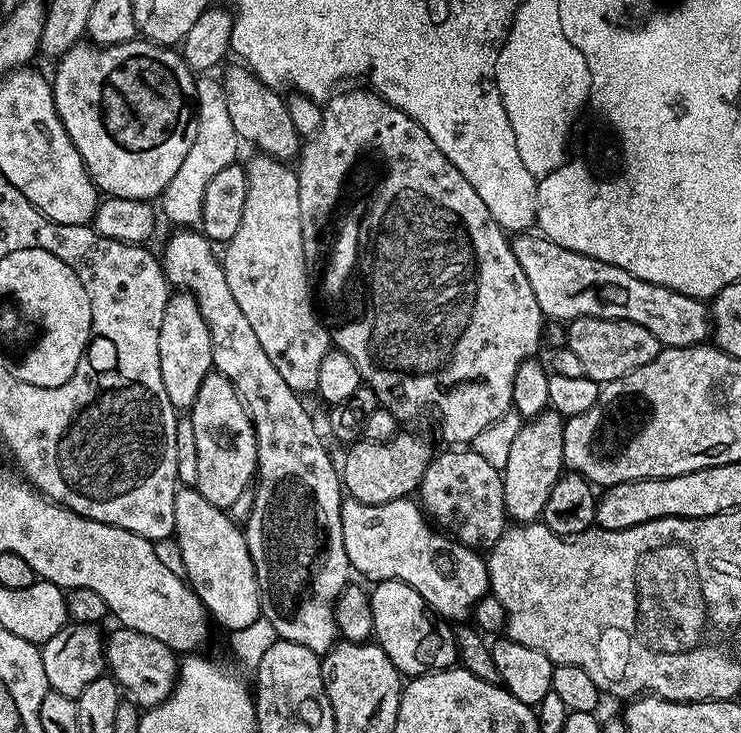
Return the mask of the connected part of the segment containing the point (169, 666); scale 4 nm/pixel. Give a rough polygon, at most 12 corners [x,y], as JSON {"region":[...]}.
{"region":[[123,626],[106,650],[111,675],[137,707],[164,703],[177,653]]}

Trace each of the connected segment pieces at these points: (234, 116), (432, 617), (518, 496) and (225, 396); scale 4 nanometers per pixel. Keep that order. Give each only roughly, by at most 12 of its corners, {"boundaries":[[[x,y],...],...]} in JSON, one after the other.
{"boundaries":[[[247,68],[222,76],[241,141],[295,161],[302,137],[285,97]],[[412,584],[370,588],[375,643],[405,677],[451,668],[454,628]],[[545,410],[510,446],[504,511],[539,521],[565,471],[565,417]],[[213,370],[194,398],[194,487],[231,509],[256,474],[256,432]]]}

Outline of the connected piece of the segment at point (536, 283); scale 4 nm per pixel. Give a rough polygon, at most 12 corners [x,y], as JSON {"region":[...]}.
{"region":[[538,234],[511,237],[545,317],[709,339],[710,308]]}

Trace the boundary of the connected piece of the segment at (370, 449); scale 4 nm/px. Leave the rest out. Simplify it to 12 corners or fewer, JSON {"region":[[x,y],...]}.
{"region":[[396,434],[360,438],[342,488],[360,504],[394,504],[419,489],[430,445]]}

